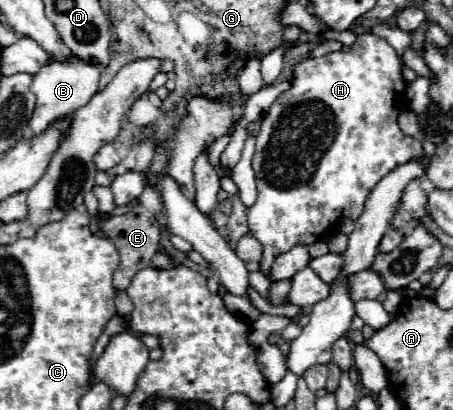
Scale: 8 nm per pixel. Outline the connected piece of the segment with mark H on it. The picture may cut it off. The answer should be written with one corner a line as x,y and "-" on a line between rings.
362,33
354,47
300,61
294,65
288,81
290,89
282,91
262,117
252,159
258,199
248,211
248,227
264,247
262,273
270,269
277,255
292,249
296,243
316,243
324,235
324,227
334,227
340,217
356,221
364,211
370,191
384,175
412,159
424,159
422,141
404,135
398,127
398,115
408,105
408,83
402,77
400,55
386,39

